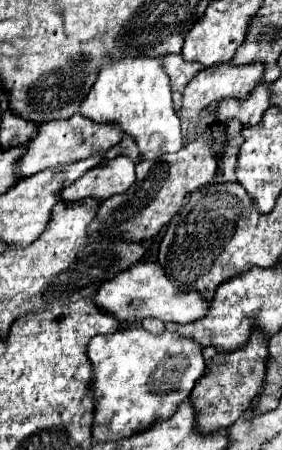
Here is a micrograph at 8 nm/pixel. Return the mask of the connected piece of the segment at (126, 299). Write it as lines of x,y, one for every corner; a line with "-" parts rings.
137,261
129,269
117,273
109,281
105,281
99,289
97,295
93,297
93,303
101,307
105,313
113,315
119,321
135,323
143,321
147,317
155,317
161,321
175,321
175,323
193,323
201,319
207,313
207,301
199,293
185,293
179,291
169,277
165,277
165,271
147,261

